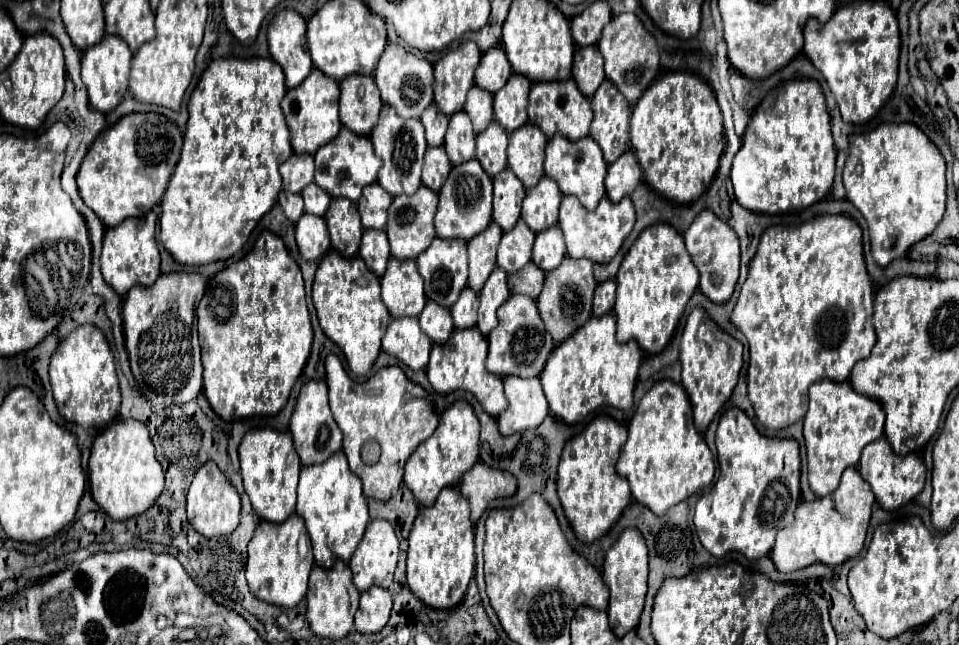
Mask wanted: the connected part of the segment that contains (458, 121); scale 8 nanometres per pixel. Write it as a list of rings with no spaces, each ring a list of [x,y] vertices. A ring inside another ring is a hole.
[[[463,110],[449,118],[449,130],[445,134],[443,146],[453,166],[475,156],[475,132],[471,128],[469,116]]]

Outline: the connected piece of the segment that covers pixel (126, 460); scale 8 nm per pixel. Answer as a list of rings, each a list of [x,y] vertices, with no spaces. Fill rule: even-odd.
[[[113,420],[93,442],[91,458],[89,458],[89,484],[95,502],[113,518],[127,520],[143,514],[161,494],[163,490],[163,470],[155,458],[155,446],[149,438],[147,426],[139,420]]]

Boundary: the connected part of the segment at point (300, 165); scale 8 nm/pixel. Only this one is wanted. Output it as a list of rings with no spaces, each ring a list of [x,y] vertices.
[[[291,154],[281,166],[279,172],[283,176],[283,190],[299,194],[307,184],[313,182],[315,162],[311,154]]]

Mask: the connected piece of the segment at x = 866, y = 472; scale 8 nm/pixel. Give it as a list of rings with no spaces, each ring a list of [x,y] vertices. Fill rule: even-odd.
[[[881,436],[879,440],[865,446],[865,450],[861,452],[861,460],[859,460],[859,472],[861,472],[861,478],[873,490],[877,502],[885,510],[895,510],[895,508],[907,504],[909,500],[913,500],[923,490],[925,476],[927,476],[927,468],[923,464],[921,456],[917,456],[917,454],[905,454],[905,456],[895,454],[885,436]]]

